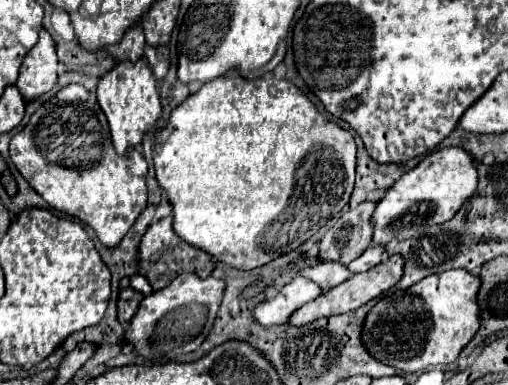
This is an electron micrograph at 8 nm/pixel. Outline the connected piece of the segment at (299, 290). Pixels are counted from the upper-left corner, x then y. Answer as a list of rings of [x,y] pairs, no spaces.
[[[294,277],[290,283],[286,283],[280,293],[264,303],[258,303],[252,311],[254,319],[264,325],[264,327],[272,327],[272,325],[284,325],[288,323],[288,317],[300,309],[300,305],[316,299],[324,289],[320,289],[318,285],[312,285],[312,281],[304,281],[304,277]]]

